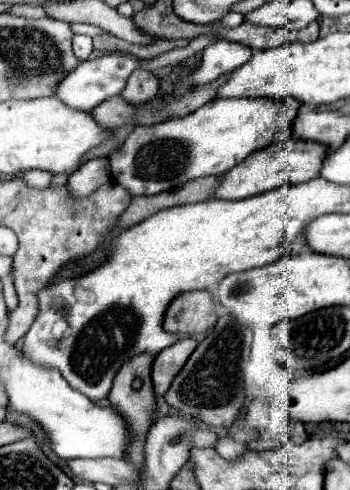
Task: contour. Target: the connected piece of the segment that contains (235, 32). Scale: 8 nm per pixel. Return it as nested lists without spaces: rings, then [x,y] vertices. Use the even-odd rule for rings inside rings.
[[[241,23],[235,29],[229,29],[223,33],[223,39],[243,43],[251,49],[269,49],[269,47],[281,47],[291,41],[315,41],[319,37],[319,25],[311,23],[309,27],[301,31],[287,31],[285,27],[257,27],[251,23]]]

